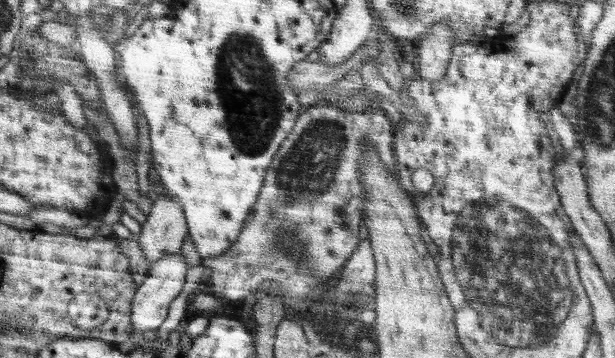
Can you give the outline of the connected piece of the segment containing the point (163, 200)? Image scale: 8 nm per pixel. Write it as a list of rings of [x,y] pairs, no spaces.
[[[158,192],[158,200],[151,205],[147,220],[141,225],[138,243],[146,256],[150,268],[152,263],[180,251],[186,235],[189,234],[182,204],[168,192]]]

